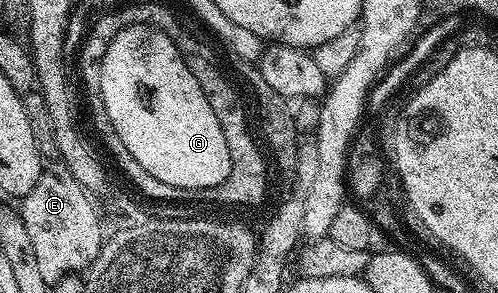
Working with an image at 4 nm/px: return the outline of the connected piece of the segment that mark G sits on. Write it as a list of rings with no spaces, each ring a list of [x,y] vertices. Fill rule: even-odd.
[[[129,23],[105,44],[101,62],[101,96],[107,117],[119,133],[119,141],[127,145],[127,153],[143,165],[163,185],[178,186],[192,193],[212,192],[229,177],[232,159],[224,130],[219,129],[215,112],[203,95],[199,83],[191,75],[186,56],[158,27],[147,23]]]

